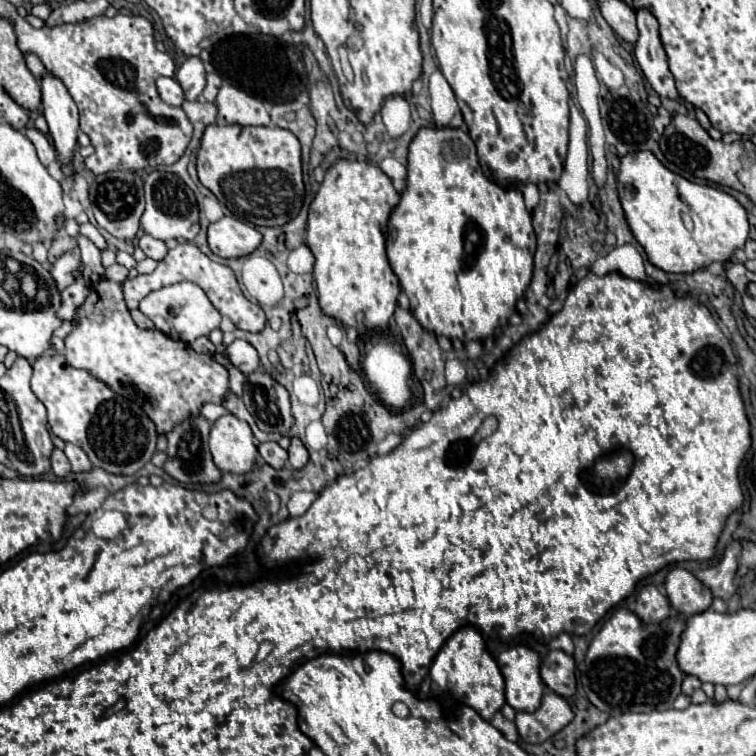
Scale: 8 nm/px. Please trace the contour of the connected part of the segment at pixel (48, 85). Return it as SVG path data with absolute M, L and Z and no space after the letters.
M44 74L40 78L42 86L42 106L44 116L50 126L50 136L62 164L72 162L72 150L78 136L78 108L66 90L64 82L54 74Z

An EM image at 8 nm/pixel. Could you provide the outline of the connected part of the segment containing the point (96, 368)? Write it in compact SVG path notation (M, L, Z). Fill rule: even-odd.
M100 280L98 284L92 286L84 306L78 308L78 316L74 318L74 330L64 342L66 342L64 356L70 366L88 370L94 378L98 378L100 382L106 382L110 390L138 404L146 412L146 416L154 422L158 434L168 434L174 426L182 424L186 418L198 418L204 404L208 402L222 404L226 400L228 370L222 364L214 362L214 356L196 354L182 340L172 340L160 330L138 328L126 308L122 286L118 282Z

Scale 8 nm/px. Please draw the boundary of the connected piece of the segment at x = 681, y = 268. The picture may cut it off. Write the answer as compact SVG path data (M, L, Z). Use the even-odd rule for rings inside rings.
M648 150L622 156L616 180L618 198L634 238L644 248L650 264L664 272L690 274L706 268L714 260L726 262L748 238L748 214L736 198L712 186L686 180L668 170ZM680 214L688 214L688 228Z

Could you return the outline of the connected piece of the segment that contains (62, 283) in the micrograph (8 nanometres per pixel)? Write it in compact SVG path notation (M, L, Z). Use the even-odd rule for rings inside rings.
M66 252L52 268L52 278L58 284L58 290L64 290L66 286L70 286L74 282L74 274L82 272L82 262L78 256L74 256L72 252Z

